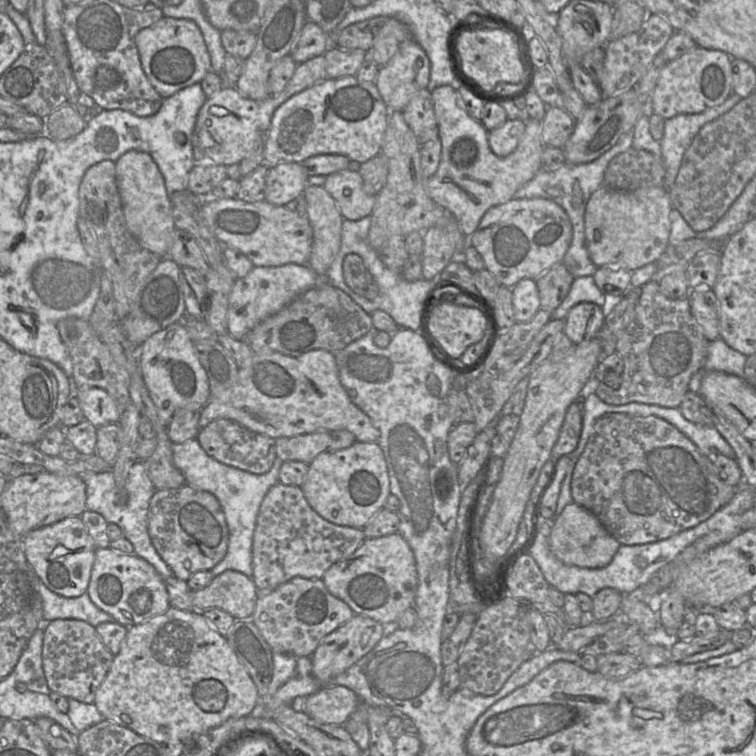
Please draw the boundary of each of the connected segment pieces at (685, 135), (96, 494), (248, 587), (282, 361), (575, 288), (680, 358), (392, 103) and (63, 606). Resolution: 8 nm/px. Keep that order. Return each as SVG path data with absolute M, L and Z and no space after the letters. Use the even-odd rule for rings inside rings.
M732 93L718 106L700 113L679 114L665 120L664 135L659 142L666 169L664 186L668 190L675 182L685 151L699 130L706 123L728 112L741 99L739 95Z
M139 460L131 467L126 483L128 494L126 503L121 502L118 495L112 469L102 473L84 474L81 475L81 478L86 484L86 509L101 514L108 523L117 524L124 537L133 544L134 553L137 556L153 565L163 579L172 577L174 575L173 571L158 554L148 532L148 509L156 489L148 476L146 463Z
M225 570L204 588L192 591L194 611L219 608L235 619L251 619L259 596L251 577L235 570Z
M316 349L298 357L281 353L256 353L238 372L236 384L232 387L230 398L226 402L209 401L201 410L199 427L203 428L216 419L229 419L258 434L270 438L293 437L317 431L332 432L348 430L360 442L377 442L380 431L374 427L371 419L349 398L342 386L339 370L333 352Z
M591 275L575 278L564 301L552 312L551 320L565 320L569 310L581 302L595 303L601 307L606 303L605 295L600 291Z
M651 279L641 286L634 316L622 334L616 338L615 350L624 364L623 379L619 388L613 389L604 383L599 383L594 392L602 401L611 405L635 402L677 408L689 391L691 377L704 367L708 344L709 340L692 314L688 297L670 299L662 293L658 279Z
M415 40L399 45L397 52L383 67L379 67L375 85L390 111L403 111L412 97L427 88L430 79L430 60Z
M33 571L33 589L37 592L41 599L43 605L43 618L46 622L50 622L56 619L78 619L89 623L90 625L96 627L104 622L116 622L114 618L107 612L98 608L90 599L88 593L84 593L79 597L64 597L58 595L51 591L47 586L41 581Z

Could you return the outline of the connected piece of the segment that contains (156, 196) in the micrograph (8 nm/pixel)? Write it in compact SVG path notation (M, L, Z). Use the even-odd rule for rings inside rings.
M130 150L116 162L116 181L127 227L139 244L160 258L168 257L176 229L164 177L146 152Z

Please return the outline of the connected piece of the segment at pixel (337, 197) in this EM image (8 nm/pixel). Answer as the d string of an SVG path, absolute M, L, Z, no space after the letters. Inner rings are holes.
M357 166L326 176L323 187L334 199L344 219L360 220L371 215L376 196L364 191Z

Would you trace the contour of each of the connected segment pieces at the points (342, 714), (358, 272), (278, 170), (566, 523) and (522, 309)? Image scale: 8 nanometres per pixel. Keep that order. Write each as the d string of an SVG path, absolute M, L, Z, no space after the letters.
M323 685L298 703L313 719L332 725L344 725L359 704L358 695L341 685Z
M346 255L342 268L344 281L355 293L368 300L374 300L379 295L378 284L359 255Z
M280 163L269 169L266 176L265 200L285 206L296 199L308 186L308 173L301 163Z
M571 502L554 518L549 540L550 550L562 563L582 568L603 568L613 559L620 543L589 510Z
M535 279L520 280L512 291L512 304L516 322L529 321L541 308Z

